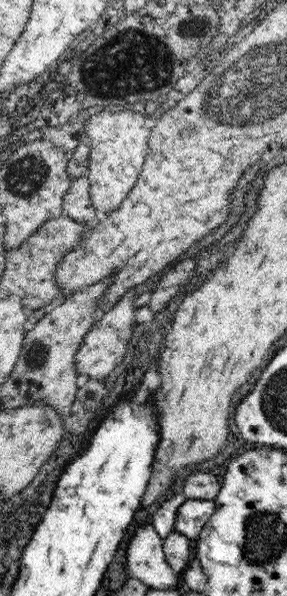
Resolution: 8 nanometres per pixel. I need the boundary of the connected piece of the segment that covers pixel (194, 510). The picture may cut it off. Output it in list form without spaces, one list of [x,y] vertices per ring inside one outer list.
[[[186,499],[178,509],[174,531],[186,535],[194,542],[214,511],[214,500]]]

